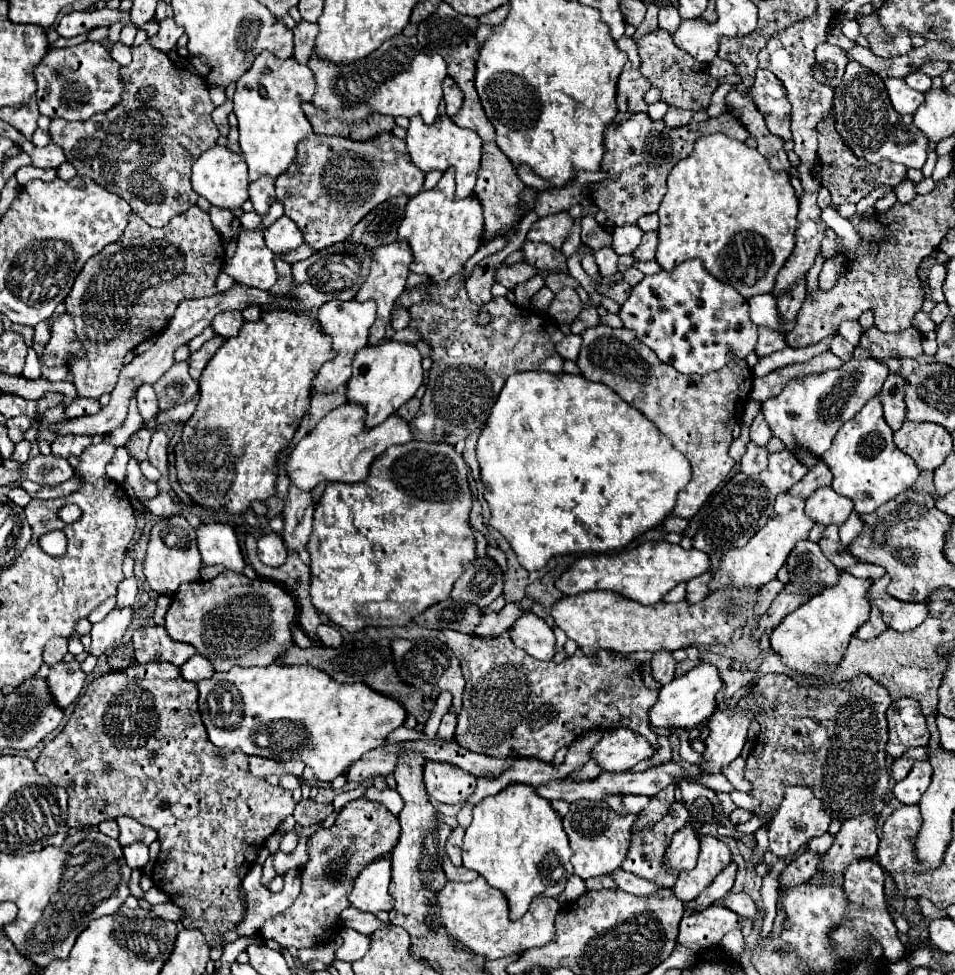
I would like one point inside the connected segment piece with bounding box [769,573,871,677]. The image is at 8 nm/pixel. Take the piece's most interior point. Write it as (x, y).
(811, 641)

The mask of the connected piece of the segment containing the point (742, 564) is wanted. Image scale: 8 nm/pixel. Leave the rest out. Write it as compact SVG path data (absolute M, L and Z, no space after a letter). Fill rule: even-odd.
M789 493L777 495L773 515L767 519L765 527L761 531L757 531L745 547L729 549L721 557L721 567L719 567L713 583L709 585L709 589L711 589L709 593L717 591L717 589L727 589L727 587L733 587L733 589L759 589L759 587L767 585L769 581L773 581L779 567L787 561L787 555L795 549L797 541L807 539L811 527L815 525L805 515L803 509L805 509L805 499L791 497Z

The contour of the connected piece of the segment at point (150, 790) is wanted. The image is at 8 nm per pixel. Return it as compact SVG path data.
M173 663L131 665L131 667L123 669L123 671L111 671L111 673L105 673L101 677L93 679L89 683L85 695L79 697L79 701L77 701L77 705L75 705L65 729L43 747L39 759L35 761L35 769L41 775L49 777L51 783L61 785L61 787L67 789L67 793L69 793L69 819L67 819L67 825L69 827L73 827L73 829L97 827L101 821L109 821L109 819L117 819L121 815L127 815L127 817L133 817L133 819L137 819L139 823L143 823L147 827L153 827L159 833L161 851L159 851L159 857L157 857L157 861L153 865L151 879L153 879L155 887L161 889L163 893L167 893L169 899L175 905L185 909L183 927L185 929L201 929L201 933L205 933L205 939L209 941L211 947L221 947L223 933L229 931L229 929L235 929L235 923L245 917L245 905L239 899L241 893L243 893L241 879L247 875L247 871L255 863L259 849L265 845L265 839L275 833L279 823L283 823L293 813L293 809L297 805L297 801L291 797L291 791L287 791L287 789L283 789L279 785L273 787L265 779L253 777L249 773L249 757L247 755L243 755L241 751L227 751L227 749L215 747L209 741L209 737L205 733L205 727L203 727L203 721L201 721L201 715L199 715L199 709L197 709L197 685L181 679L179 667L173 665Z

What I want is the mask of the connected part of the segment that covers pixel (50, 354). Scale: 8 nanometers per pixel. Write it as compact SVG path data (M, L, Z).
M63 313L55 323L53 323L53 329L51 329L51 339L45 347L45 353L43 353L43 361L47 367L55 367L55 365L67 365L71 353L75 355L81 355L85 353L81 349L81 343L77 341L75 333L73 333L73 319Z

